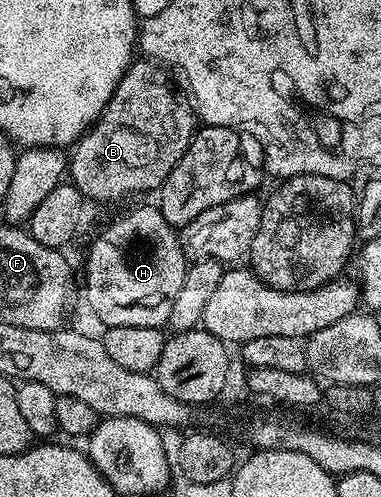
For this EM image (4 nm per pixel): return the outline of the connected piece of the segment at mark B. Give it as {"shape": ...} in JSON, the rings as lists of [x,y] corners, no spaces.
{"shape":[[[152,60],[134,61],[119,80],[107,108],[72,147],[67,174],[90,203],[113,202],[140,190],[160,191],[171,168],[187,152],[199,119],[192,105],[177,95],[168,77]]]}

